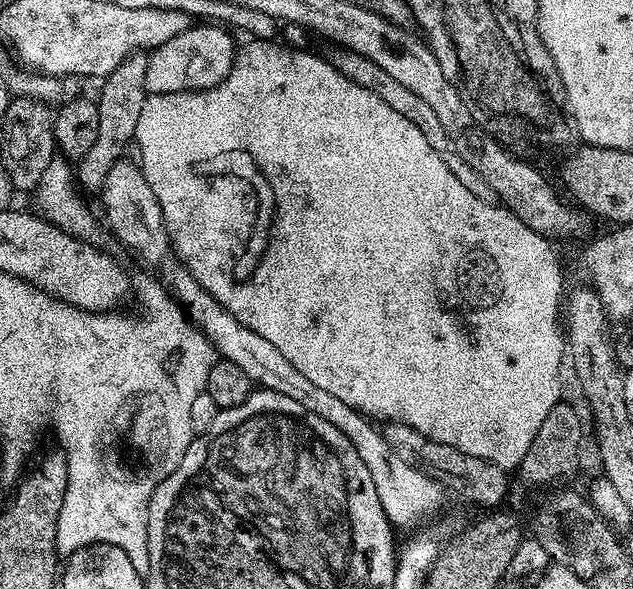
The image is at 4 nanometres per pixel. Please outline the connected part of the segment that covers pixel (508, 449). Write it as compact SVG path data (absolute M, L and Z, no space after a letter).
M275 40L248 43L236 53L233 68L224 82L209 90L148 94L137 120L133 142L143 153L143 175L153 192L157 192L179 261L234 318L253 328L257 336L265 336L297 372L333 392L333 396L345 400L345 404L360 414L372 420L404 422L440 446L452 446L498 466L518 467L525 452L529 452L529 444L533 444L533 436L537 436L537 428L541 428L541 420L564 397L565 334L561 329L561 303L565 289L563 266L551 247L554 245L533 232L533 228L521 224L506 206L477 200L449 172L445 160L425 140L417 124L409 124L405 116L393 112L369 88L353 84L326 57L318 58L291 46L278 46Z

